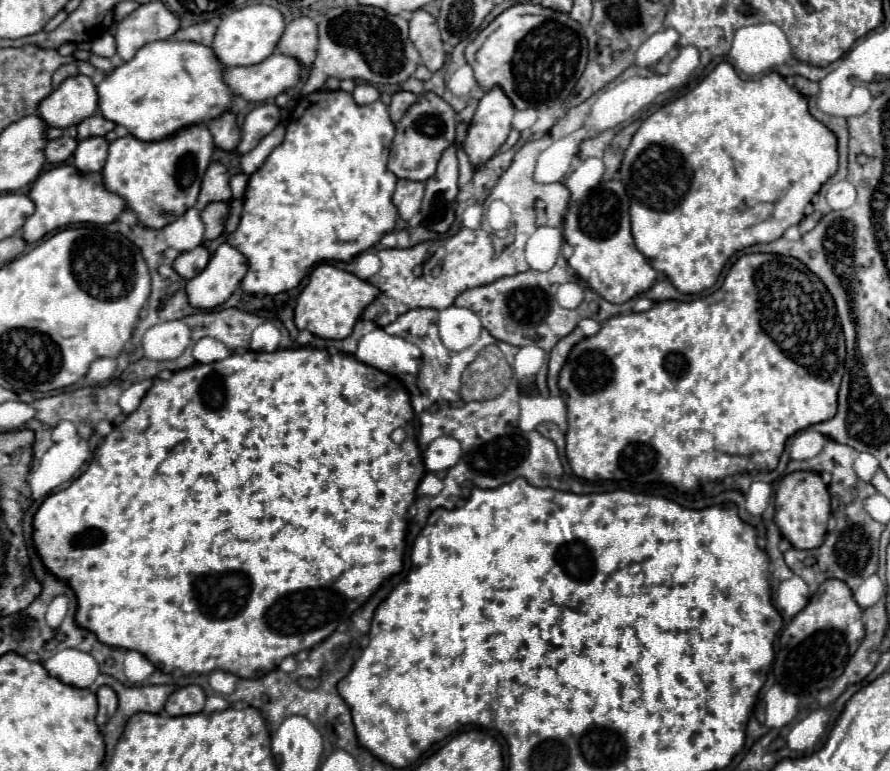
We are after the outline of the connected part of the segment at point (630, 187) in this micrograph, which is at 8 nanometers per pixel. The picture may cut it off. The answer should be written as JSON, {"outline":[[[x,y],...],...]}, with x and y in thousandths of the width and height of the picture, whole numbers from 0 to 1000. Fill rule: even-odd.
{"outline":[[[808,82],[801,89],[801,95],[797,95],[779,118],[763,126],[754,136],[745,136],[743,141],[738,141],[734,149],[729,149],[720,160],[720,165],[711,175],[711,180],[700,201],[696,227],[704,245],[709,302],[711,302],[711,313],[713,313],[713,320],[718,323],[718,328],[722,328],[722,333],[729,339],[729,344],[736,351],[749,357],[761,377],[788,380],[790,375],[797,375],[803,370],[812,344],[819,339],[819,333],[824,328],[837,323],[837,320],[851,318],[851,315],[866,315],[866,313],[875,310],[884,294],[898,292],[898,287],[904,279],[904,268],[911,263],[913,253],[922,245],[922,240],[931,230],[938,227],[938,222],[940,222],[940,178],[909,147],[907,128],[893,113],[887,113],[884,105],[871,92],[857,97],[855,102],[835,105],[835,102],[830,102],[830,97],[826,95],[826,89],[819,82]]]}

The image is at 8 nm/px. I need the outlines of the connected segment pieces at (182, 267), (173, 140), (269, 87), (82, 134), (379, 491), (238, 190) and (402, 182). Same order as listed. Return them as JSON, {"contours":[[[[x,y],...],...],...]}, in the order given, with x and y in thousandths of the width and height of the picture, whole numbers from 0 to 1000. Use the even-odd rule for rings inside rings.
{"contours":[[[[226,318],[217,326],[210,326],[210,328],[203,328],[197,341],[194,341],[194,349],[206,359],[206,362],[215,362],[219,359],[221,354],[226,354],[230,346],[233,346],[233,339],[235,339],[235,326]]],[[[215,162],[183,183],[170,183],[170,185],[156,183],[149,175],[134,178],[122,188],[120,211],[116,217],[116,240],[120,248],[131,250],[134,256],[140,258],[143,271],[147,271],[154,279],[156,292],[167,294],[167,297],[183,297],[185,292],[197,287],[197,281],[203,281],[212,268],[219,266],[228,224],[230,224],[233,214],[237,211],[239,191],[242,191],[239,178],[237,178],[233,162]]],[[[307,69],[298,79],[280,87],[253,89],[253,108],[278,131],[298,134],[313,121],[329,115],[340,100],[340,87],[331,74]]],[[[104,149],[104,152],[98,152],[93,154],[89,162],[87,162],[87,183],[93,183],[98,178],[116,178],[118,173],[127,170],[129,167],[129,160],[127,157],[120,157],[116,149]]],[[[311,453],[304,458],[283,457],[275,458],[262,457],[255,466],[251,468],[242,468],[242,471],[233,471],[233,473],[219,473],[219,476],[210,476],[206,481],[194,484],[190,492],[172,492],[170,505],[163,510],[158,525],[154,528],[154,533],[145,536],[138,549],[127,551],[127,559],[116,569],[113,580],[107,585],[104,598],[100,601],[98,611],[93,616],[89,616],[78,632],[57,639],[46,658],[39,663],[37,668],[37,707],[42,720],[46,722],[51,738],[55,743],[60,743],[64,751],[73,754],[87,774],[87,795],[84,795],[84,805],[91,816],[102,818],[109,824],[109,829],[113,834],[120,834],[125,839],[136,839],[136,842],[149,842],[161,847],[179,870],[183,873],[194,873],[194,870],[206,870],[206,873],[224,873],[224,875],[233,875],[242,868],[246,870],[255,870],[262,873],[266,878],[293,878],[300,870],[304,870],[307,865],[313,863],[316,855],[325,852],[325,850],[334,850],[338,844],[345,844],[354,837],[358,837],[363,829],[370,826],[367,821],[367,811],[372,811],[372,821],[385,808],[390,805],[403,787],[408,787],[408,782],[424,767],[424,761],[439,746],[451,741],[453,733],[453,715],[455,715],[455,686],[457,686],[457,676],[460,676],[460,658],[469,645],[469,629],[478,616],[478,606],[473,598],[473,582],[469,577],[469,562],[466,562],[466,551],[464,551],[464,528],[462,528],[462,515],[457,510],[457,505],[453,502],[453,497],[446,489],[439,489],[437,484],[426,484],[426,479],[417,479],[415,473],[408,473],[403,466],[399,466],[397,460],[370,460],[367,455],[358,455],[358,453]],[[451,554],[455,556],[457,567],[453,575],[442,575],[439,572],[439,562]]],[[[266,224],[260,230],[260,248],[262,248],[262,256],[273,256],[275,250],[275,243],[278,243],[278,227],[275,224]]],[[[448,232],[444,250],[442,250],[442,266],[446,268],[451,284],[460,287],[473,268],[478,240],[471,235],[460,235],[460,232]]]]}

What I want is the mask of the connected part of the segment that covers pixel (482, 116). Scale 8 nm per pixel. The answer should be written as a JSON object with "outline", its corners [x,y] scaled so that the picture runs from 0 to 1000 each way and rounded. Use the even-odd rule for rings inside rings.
{"outline":[[[561,113],[543,123],[534,141],[522,180],[522,198],[527,201],[531,217],[545,214],[567,185],[574,170],[576,147],[579,147],[576,134]]]}

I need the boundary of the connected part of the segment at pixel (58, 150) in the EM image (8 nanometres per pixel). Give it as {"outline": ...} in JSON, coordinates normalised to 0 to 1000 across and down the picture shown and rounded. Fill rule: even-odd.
{"outline":[[[66,178],[66,180],[60,180],[53,185],[51,191],[51,201],[53,201],[53,209],[55,211],[71,211],[75,209],[82,196],[84,196],[87,185],[84,185],[84,178]]]}

